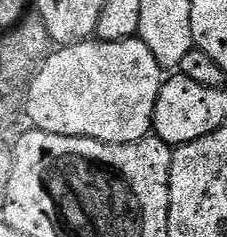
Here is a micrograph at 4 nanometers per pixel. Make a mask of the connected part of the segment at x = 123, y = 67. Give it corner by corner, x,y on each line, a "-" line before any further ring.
90,39
80,40
77,44
68,44
60,47
58,50
52,51
39,73
36,74
34,80
31,81
26,89
27,106
25,102
25,116
32,120
34,127
41,132
49,134
61,134
62,136
80,136
81,138
93,138
100,140
106,144
132,144
138,140
143,140
152,131
155,122
155,107
157,106
157,98
159,91
165,79
164,69
159,67
157,58
153,58
153,50
149,50
149,46
145,46
145,42
141,39
122,40
121,42
105,42
104,40

